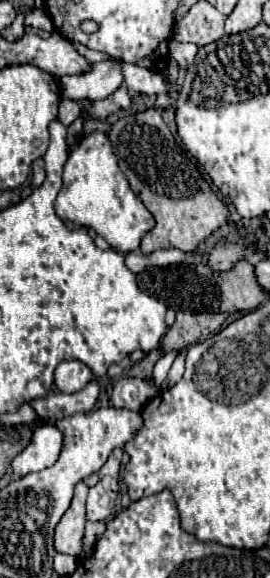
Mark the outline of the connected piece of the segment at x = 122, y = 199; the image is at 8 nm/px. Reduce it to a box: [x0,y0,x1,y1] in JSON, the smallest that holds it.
[54,131,156,253]

